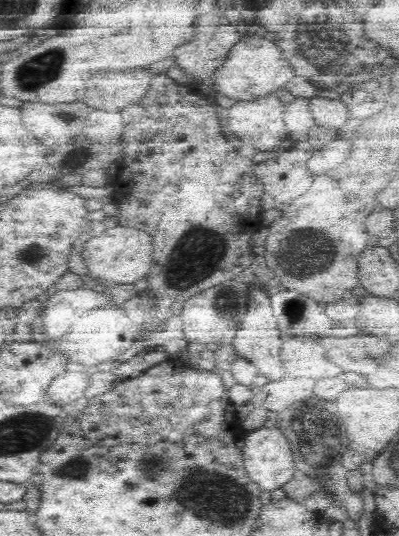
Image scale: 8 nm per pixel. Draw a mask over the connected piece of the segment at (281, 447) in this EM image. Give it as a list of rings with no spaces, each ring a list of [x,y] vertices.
[[[262,426],[258,429],[243,431],[238,442],[242,454],[243,469],[247,477],[253,483],[257,483],[261,489],[277,489],[293,477],[296,467],[292,450],[289,447],[289,442],[281,435],[279,429],[275,429],[274,426]]]

